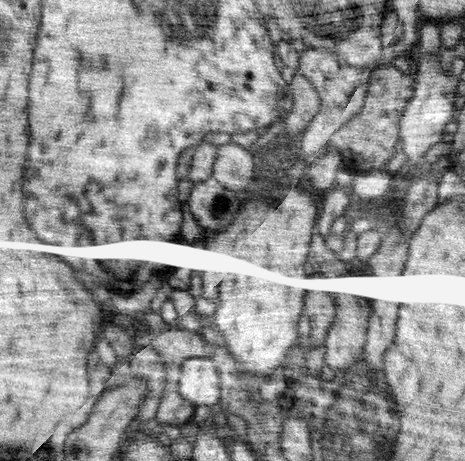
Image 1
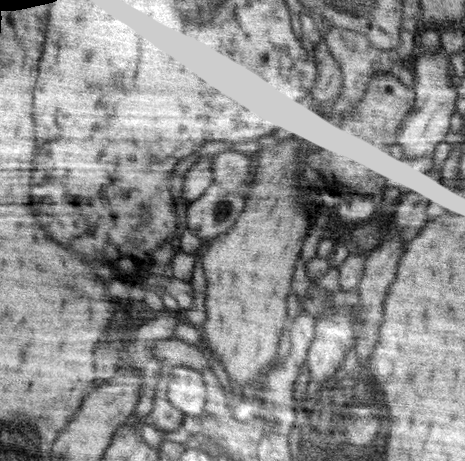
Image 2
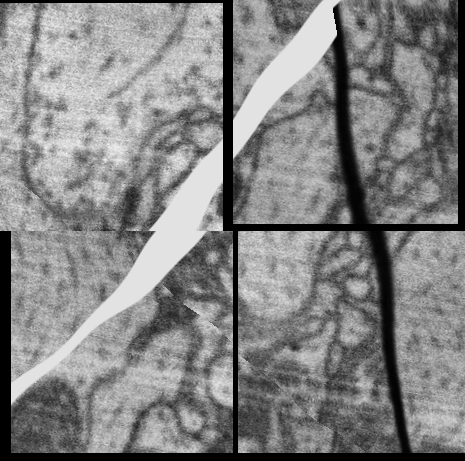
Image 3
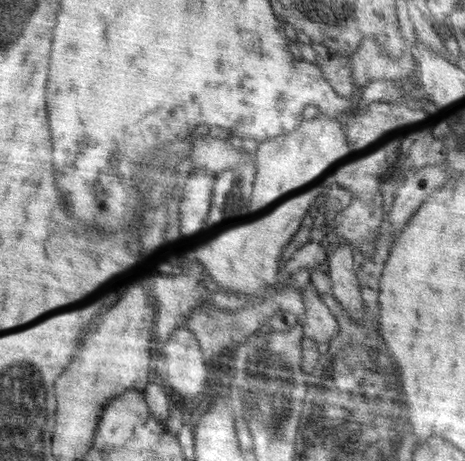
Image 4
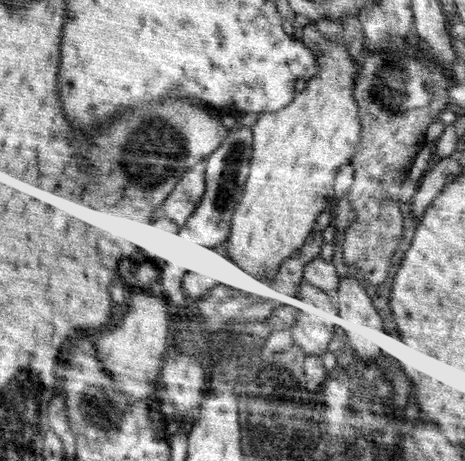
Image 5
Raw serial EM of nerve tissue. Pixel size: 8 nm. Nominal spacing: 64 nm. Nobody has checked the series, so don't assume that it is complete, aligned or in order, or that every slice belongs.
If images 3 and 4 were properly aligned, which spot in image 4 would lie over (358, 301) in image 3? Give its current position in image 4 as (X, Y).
(325, 296)

